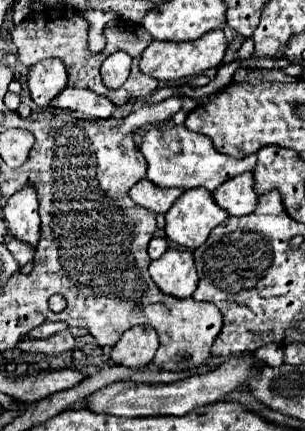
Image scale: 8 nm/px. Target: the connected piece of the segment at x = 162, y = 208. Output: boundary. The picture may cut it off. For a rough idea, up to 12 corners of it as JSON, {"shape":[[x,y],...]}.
{"shape":[[147,179],[129,197],[155,213],[167,213],[183,189],[157,187]]}

